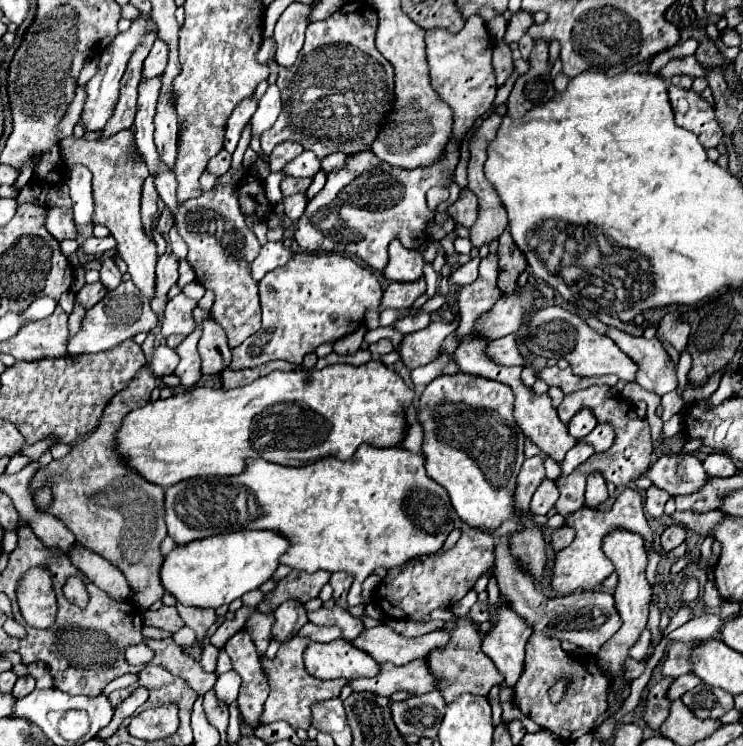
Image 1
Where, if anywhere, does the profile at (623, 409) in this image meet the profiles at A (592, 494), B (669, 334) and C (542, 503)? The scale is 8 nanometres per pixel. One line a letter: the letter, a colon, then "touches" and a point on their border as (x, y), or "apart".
A: touches (599, 473)
B: apart
C: touches (558, 492)

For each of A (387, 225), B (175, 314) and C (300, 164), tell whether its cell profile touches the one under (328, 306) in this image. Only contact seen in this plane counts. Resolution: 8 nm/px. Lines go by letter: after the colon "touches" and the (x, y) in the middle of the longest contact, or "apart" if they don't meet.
A: touches (326, 251)
B: apart
C: apart

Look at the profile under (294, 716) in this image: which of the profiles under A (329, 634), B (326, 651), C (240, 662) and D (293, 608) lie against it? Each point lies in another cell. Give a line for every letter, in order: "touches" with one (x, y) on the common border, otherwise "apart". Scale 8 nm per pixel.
A: touches (304, 636)
B: touches (314, 675)
C: touches (265, 700)
D: touches (288, 638)

